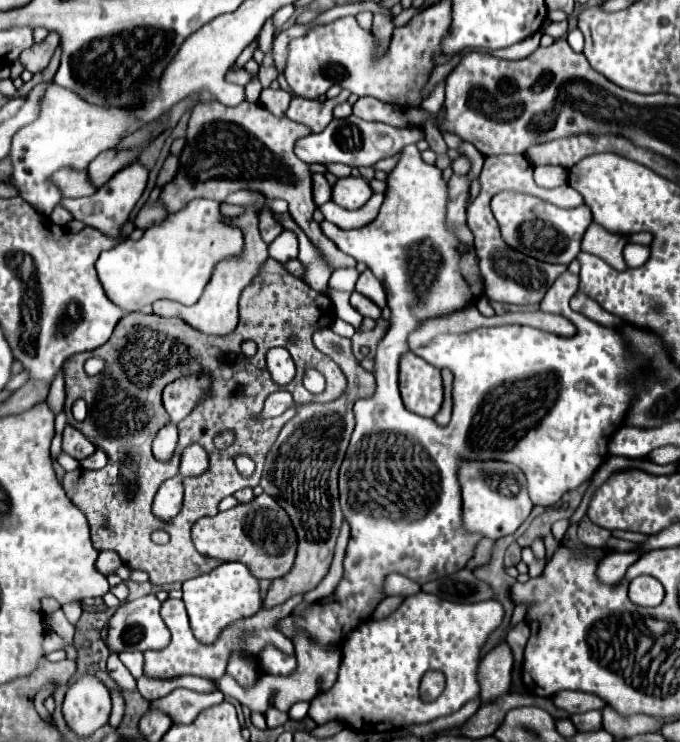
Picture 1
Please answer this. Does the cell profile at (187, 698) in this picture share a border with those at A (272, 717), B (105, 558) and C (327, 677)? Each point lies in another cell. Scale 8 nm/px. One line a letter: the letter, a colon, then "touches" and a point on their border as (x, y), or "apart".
A: apart
B: apart
C: touches (222, 693)

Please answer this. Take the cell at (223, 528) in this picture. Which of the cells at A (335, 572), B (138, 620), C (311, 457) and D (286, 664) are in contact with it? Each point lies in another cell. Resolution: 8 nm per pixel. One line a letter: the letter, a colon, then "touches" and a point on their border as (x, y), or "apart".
A: apart
B: apart
C: touches (294, 529)
D: apart

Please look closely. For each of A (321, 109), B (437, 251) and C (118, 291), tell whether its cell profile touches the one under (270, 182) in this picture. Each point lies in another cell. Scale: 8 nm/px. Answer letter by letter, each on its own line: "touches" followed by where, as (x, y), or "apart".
A: touches (299, 122)
B: touches (335, 244)
C: touches (192, 200)

